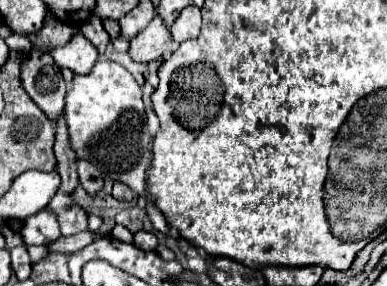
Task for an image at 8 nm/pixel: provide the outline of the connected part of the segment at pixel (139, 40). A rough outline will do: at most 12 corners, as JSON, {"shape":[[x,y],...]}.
{"shape":[[161,17],[129,43],[133,61],[149,63],[171,49],[171,31]]}

